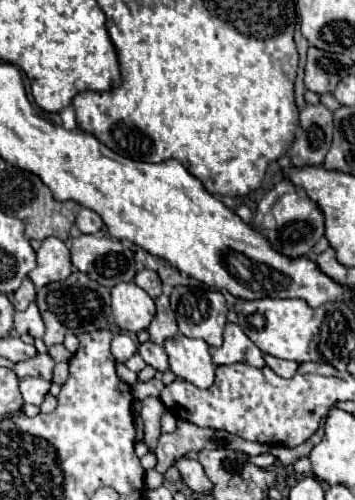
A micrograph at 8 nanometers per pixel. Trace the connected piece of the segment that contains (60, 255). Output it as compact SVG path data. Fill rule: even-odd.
M45 238L37 250L37 268L29 272L29 278L35 286L45 286L57 280L67 280L73 272L69 264L69 248L59 238Z

